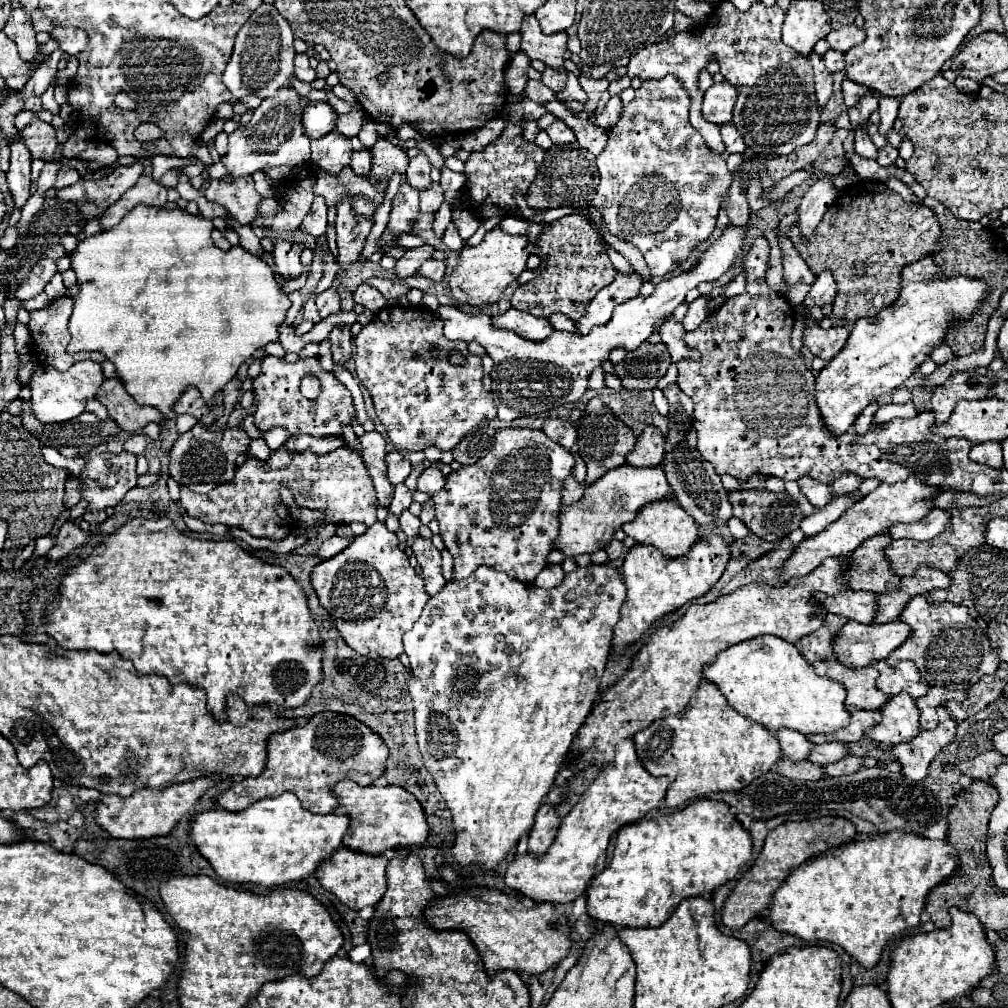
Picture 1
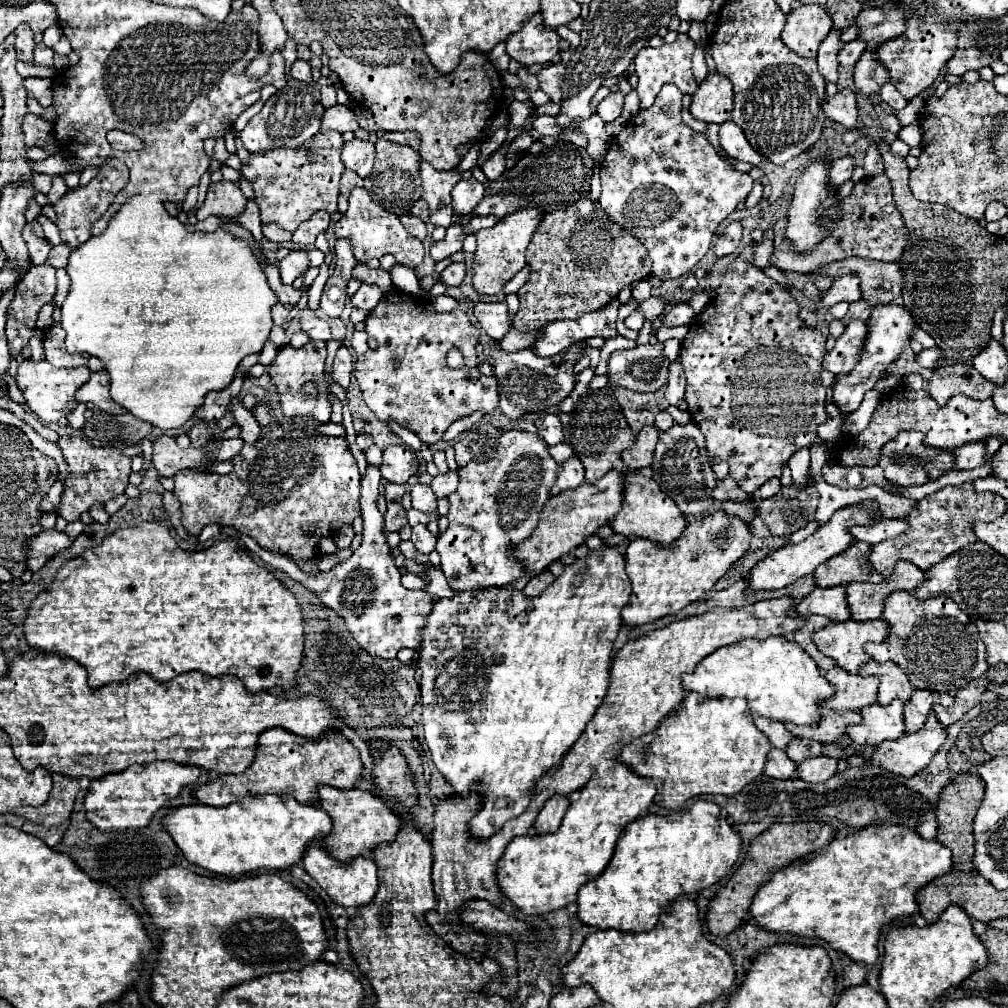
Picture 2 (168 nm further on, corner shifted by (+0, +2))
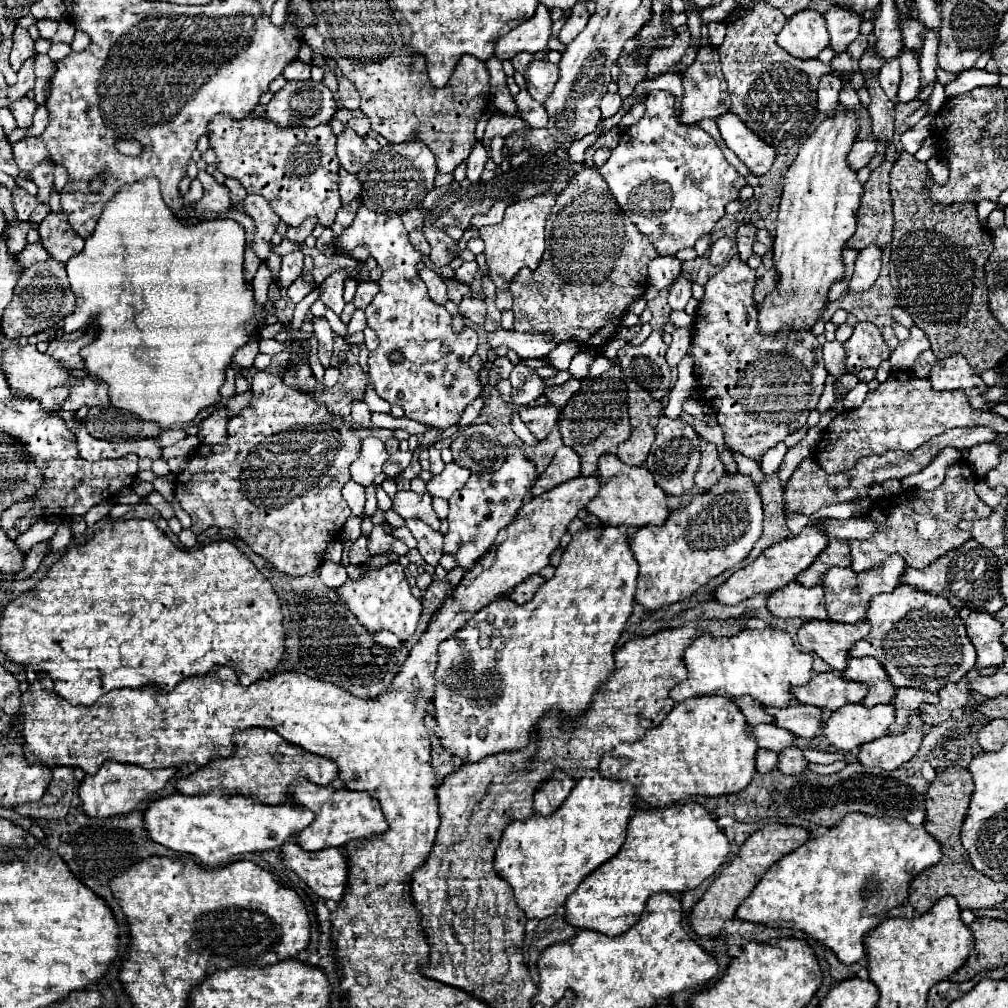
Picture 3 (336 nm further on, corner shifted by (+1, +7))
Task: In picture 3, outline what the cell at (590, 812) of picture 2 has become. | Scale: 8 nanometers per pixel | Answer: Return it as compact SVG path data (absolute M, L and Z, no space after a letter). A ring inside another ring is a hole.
M593 769L583 773L583 777L573 787L571 795L553 815L533 815L527 821L513 821L505 827L501 843L495 851L495 871L513 887L517 907L527 915L527 919L545 919L553 915L557 907L561 907L567 901L567 897L589 873L593 873L601 863L609 861L621 849L627 833L627 823L631 819L635 795L637 787L633 787L631 783L605 779L601 771Z

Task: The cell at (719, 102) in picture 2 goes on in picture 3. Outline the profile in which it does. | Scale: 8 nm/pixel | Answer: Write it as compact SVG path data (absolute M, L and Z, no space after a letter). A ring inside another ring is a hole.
M713 45L701 47L695 57L695 63L683 71L683 89L685 89L685 95L681 101L681 117L679 119L685 125L697 123L701 119L717 119L729 111L731 101L729 101L729 93L727 93L727 83L723 79L719 55L713 49Z

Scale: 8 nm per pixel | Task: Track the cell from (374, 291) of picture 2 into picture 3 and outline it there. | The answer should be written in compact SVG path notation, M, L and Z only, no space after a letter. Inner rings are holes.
M361 281L359 287L357 287L353 305L355 305L357 309L365 309L365 307L373 301L375 295L377 295L377 283L375 283L375 281Z

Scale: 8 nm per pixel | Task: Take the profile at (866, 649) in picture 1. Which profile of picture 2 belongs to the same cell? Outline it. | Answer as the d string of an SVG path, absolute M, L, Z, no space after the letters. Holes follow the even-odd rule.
M884 620L870 622L830 622L828 626L816 630L812 634L812 642L816 648L832 658L840 668L850 674L858 674L858 668L870 660L864 654L866 642L882 642L888 636L888 624Z

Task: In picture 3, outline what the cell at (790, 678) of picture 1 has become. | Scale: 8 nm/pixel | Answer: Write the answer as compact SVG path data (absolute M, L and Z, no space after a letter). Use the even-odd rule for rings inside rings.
M745 629L733 637L711 639L701 635L685 651L685 665L689 679L679 683L669 691L669 697L681 703L687 697L699 695L723 695L723 697L743 697L749 695L763 705L771 707L789 707L793 701L791 687L809 683L813 657L795 647L789 633L779 629L753 631Z

